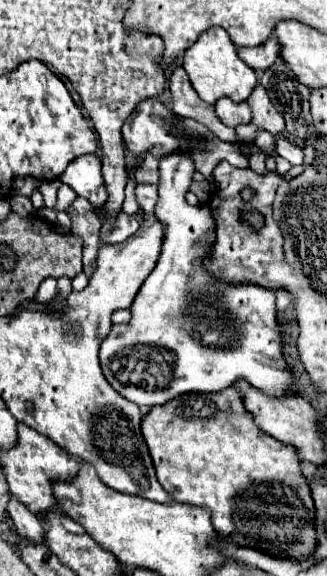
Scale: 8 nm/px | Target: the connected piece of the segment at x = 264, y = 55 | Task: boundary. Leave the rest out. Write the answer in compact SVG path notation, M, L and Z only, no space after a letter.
M271 36L267 42L255 48L237 48L237 54L253 70L267 70L281 56L281 46L279 46L279 40Z

